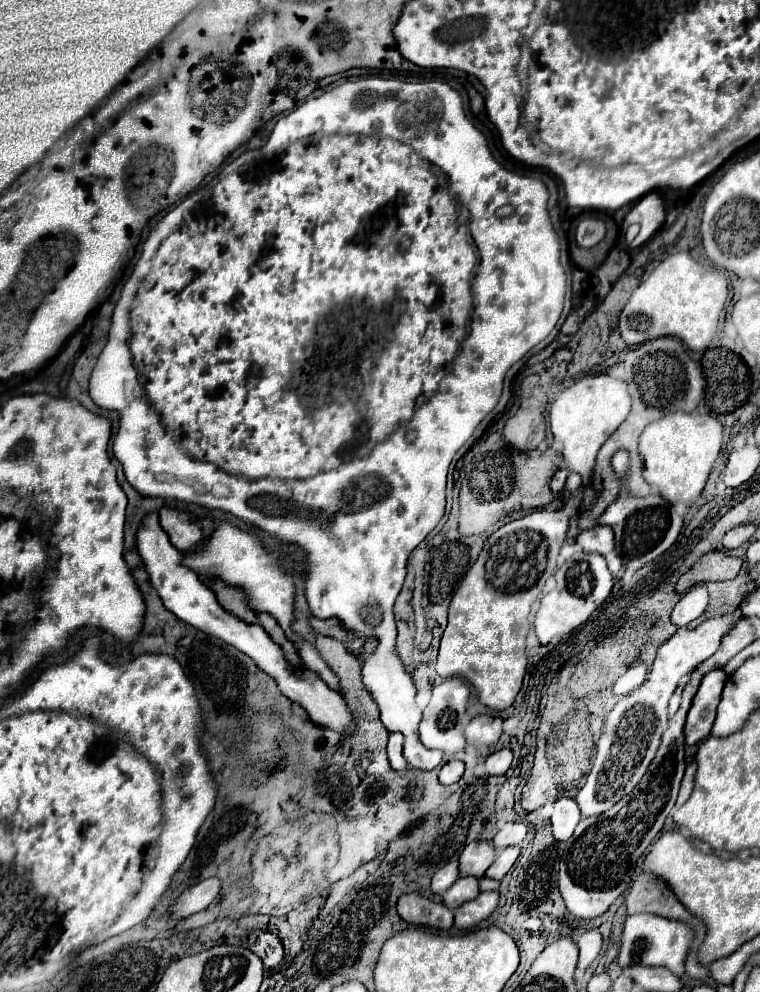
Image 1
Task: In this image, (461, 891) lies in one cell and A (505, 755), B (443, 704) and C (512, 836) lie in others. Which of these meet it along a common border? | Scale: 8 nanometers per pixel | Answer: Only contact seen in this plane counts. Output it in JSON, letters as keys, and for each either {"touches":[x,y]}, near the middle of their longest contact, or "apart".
{"A":"apart","B":"apart","C":"apart"}

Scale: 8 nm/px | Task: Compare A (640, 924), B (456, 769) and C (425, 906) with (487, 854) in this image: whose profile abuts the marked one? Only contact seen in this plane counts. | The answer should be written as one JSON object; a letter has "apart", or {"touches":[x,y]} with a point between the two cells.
{"A":"apart","B":"apart","C":"apart"}

